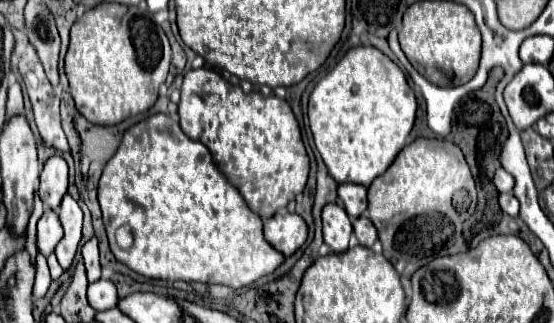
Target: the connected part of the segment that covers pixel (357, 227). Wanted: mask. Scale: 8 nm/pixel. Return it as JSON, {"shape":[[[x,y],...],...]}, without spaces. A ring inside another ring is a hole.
{"shape":[[[364,214],[364,216],[360,216],[360,218],[354,220],[354,234],[356,234],[358,242],[360,242],[362,246],[368,246],[368,248],[378,240],[376,228],[374,228],[372,220],[368,218],[368,214]]]}

